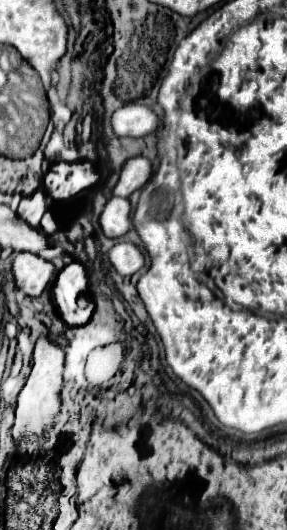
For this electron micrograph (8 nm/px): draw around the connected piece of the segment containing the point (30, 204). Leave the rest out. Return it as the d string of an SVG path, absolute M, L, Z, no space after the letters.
M39 188L37 192L33 192L33 194L29 194L29 196L25 196L21 200L21 204L17 208L19 210L19 216L25 222L31 222L31 226L39 226L43 214L49 210L47 208L47 200L49 200L49 196L45 194L43 188Z

